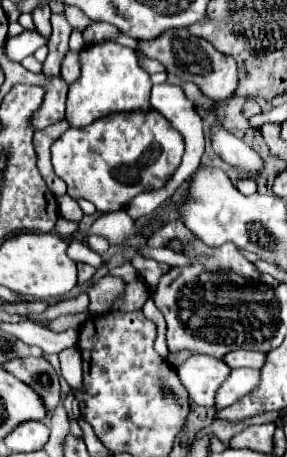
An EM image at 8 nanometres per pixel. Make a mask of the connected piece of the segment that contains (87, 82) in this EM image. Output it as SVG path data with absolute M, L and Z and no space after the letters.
M115 42L89 44L79 52L81 76L69 86L67 94L67 122L73 128L83 128L93 120L107 116L109 112L131 112L149 108L151 80L149 74L137 64L137 56L131 48Z

